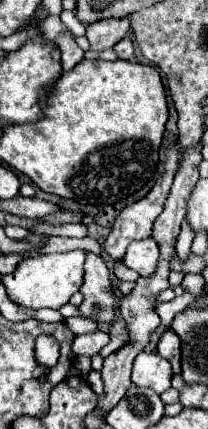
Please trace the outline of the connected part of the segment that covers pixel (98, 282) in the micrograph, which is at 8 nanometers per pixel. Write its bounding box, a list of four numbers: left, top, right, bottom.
[80,253,118,323]

